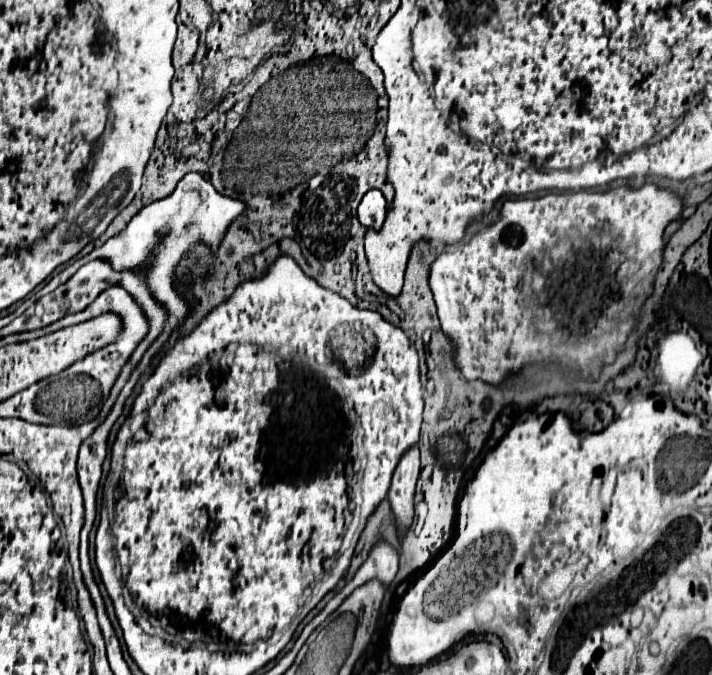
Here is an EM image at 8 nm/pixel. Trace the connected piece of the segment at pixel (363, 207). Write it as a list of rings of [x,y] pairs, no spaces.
[[[372,189],[364,195],[358,207],[358,221],[368,229],[380,229],[386,219],[386,201],[378,189]]]

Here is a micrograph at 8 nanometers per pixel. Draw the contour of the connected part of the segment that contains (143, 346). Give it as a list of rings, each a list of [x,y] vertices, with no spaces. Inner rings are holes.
[[[148,286],[146,287],[136,287],[136,293],[134,293],[138,299],[140,299],[140,303],[138,303],[138,307],[140,307],[140,311],[144,313],[144,317],[148,319],[148,333],[146,333],[146,337],[140,341],[140,345],[134,349],[134,353],[130,355],[130,359],[126,361],[126,375],[128,373],[132,373],[132,369],[136,367],[136,363],[140,361],[140,357],[142,357],[142,353],[148,349],[148,345],[158,337],[158,333],[162,331],[162,325],[164,325],[164,321],[166,321],[166,313],[164,313],[164,307],[162,305],[158,305],[152,297],[150,297],[150,293],[148,293]]]

